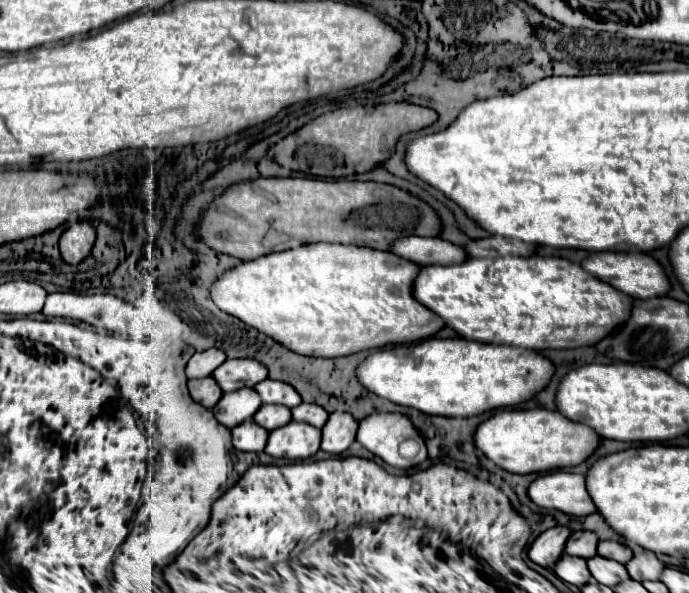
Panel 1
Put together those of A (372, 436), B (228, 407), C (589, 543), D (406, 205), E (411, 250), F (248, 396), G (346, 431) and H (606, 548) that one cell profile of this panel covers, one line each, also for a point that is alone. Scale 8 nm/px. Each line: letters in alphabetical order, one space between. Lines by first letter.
A
B F
C
D
E
G
H

